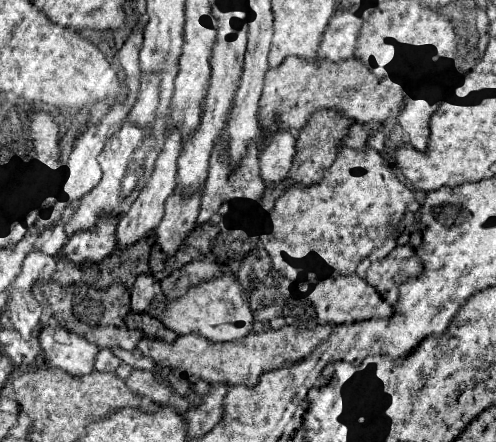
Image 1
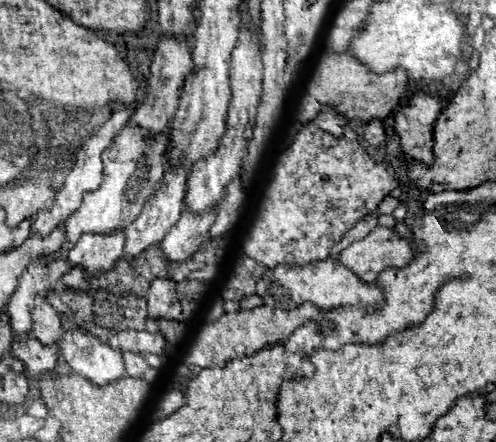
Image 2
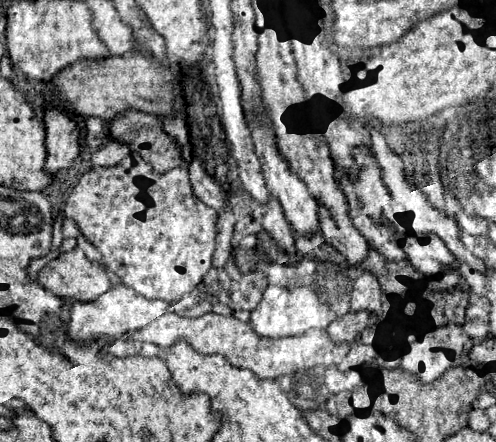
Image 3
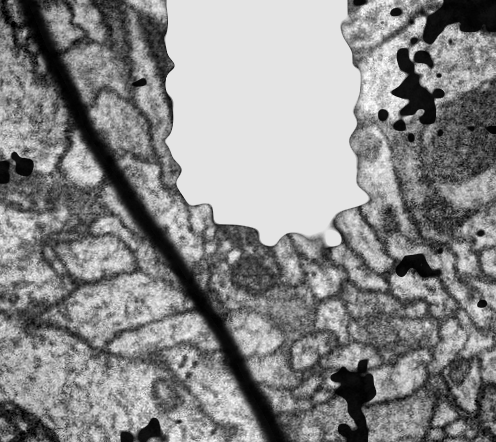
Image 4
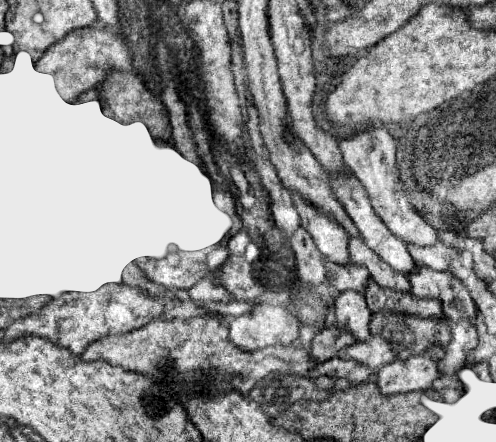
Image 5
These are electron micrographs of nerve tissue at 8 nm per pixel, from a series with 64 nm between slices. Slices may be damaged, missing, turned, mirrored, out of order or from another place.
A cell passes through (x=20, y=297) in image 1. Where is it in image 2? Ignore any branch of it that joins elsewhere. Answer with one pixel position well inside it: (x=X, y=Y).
(x=46, y=321)

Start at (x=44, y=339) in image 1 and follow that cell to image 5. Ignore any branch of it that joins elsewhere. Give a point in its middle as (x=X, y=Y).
(x=416, y=374)

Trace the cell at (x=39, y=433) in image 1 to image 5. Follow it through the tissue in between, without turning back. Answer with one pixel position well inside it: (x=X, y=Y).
(x=365, y=423)

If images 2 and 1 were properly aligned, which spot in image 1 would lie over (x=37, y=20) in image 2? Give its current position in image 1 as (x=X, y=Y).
(x=31, y=24)

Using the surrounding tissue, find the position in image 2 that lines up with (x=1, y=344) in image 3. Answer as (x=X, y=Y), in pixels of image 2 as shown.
(x=457, y=320)

